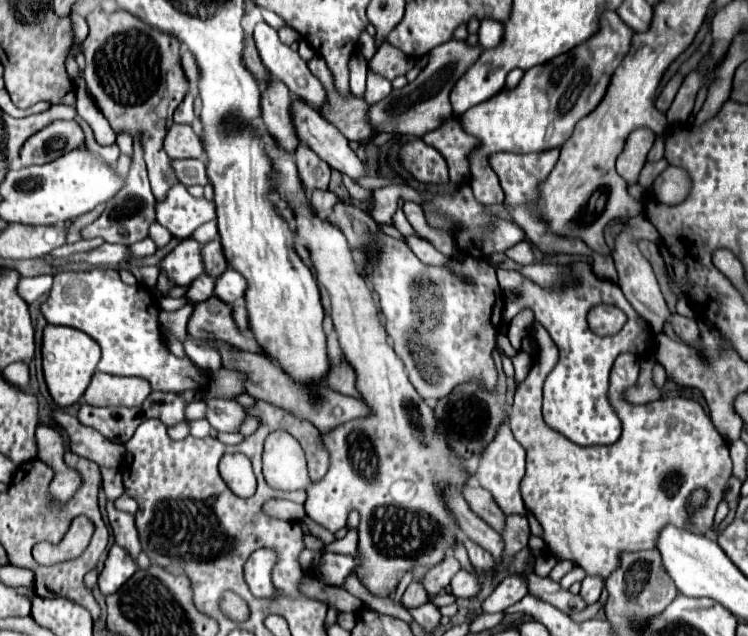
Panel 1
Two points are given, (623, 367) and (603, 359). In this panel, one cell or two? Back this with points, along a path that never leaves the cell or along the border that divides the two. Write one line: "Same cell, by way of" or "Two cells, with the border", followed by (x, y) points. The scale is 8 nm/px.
Two cells, with the border (611, 405), (609, 397), (607, 397), (607, 391), (609, 391), (609, 375), (611, 375), (615, 359), (620, 354), (632, 353), (640, 360)

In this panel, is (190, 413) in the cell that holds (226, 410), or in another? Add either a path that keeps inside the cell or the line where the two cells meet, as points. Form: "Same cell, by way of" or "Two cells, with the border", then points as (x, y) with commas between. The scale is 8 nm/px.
Two cells, with the border (203, 399), (206, 403), (205, 419)

